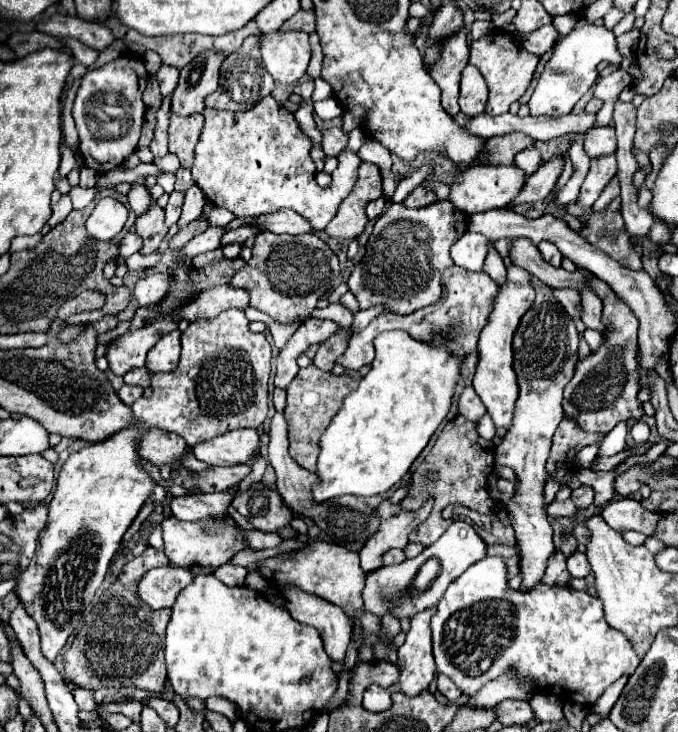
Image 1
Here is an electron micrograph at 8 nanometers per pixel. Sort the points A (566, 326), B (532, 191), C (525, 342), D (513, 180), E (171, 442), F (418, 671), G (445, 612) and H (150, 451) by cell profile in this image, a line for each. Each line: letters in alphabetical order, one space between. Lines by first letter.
A C
B
D
E H
F
G

